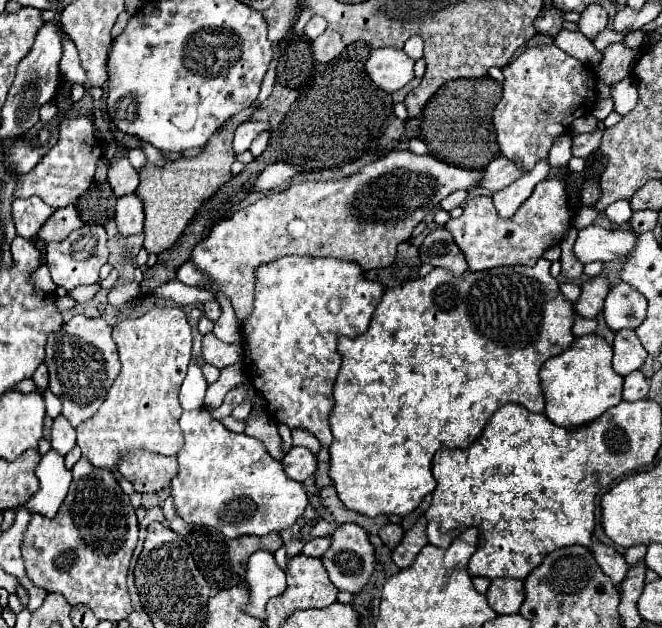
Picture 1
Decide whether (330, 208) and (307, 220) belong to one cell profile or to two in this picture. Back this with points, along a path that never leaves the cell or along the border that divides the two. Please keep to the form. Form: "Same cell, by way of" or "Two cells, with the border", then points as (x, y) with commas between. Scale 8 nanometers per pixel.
Same cell, by way of (310, 223)

